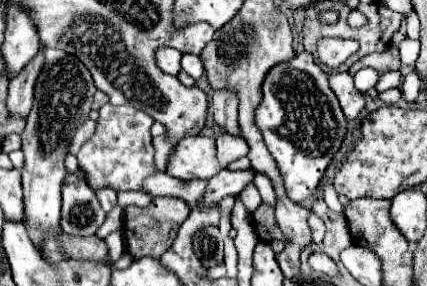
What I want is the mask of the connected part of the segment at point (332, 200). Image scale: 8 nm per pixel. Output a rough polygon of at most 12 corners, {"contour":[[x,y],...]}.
{"contour":[[332,186],[324,188],[324,202],[344,216],[344,206]]}

